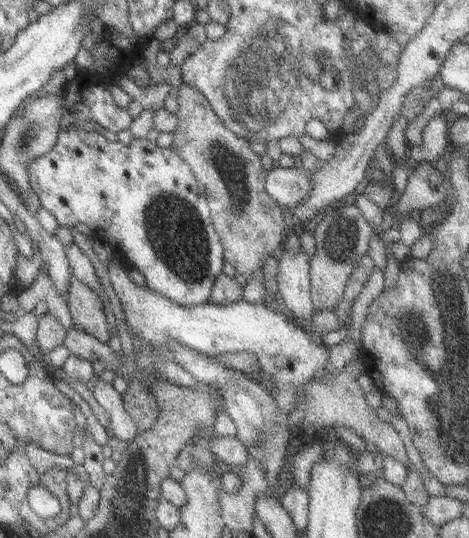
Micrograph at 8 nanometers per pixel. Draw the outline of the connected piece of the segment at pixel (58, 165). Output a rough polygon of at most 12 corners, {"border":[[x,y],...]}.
{"border":[[80,127],[31,160],[60,226],[86,224],[182,306],[224,250],[189,164]]}

